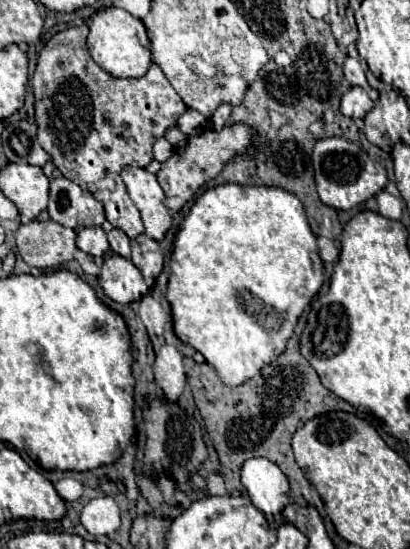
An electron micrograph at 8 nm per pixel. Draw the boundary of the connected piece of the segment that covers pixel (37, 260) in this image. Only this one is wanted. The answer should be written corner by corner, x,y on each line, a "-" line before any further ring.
31,221
17,229
17,249
29,267
55,269
73,259
75,231
53,221

